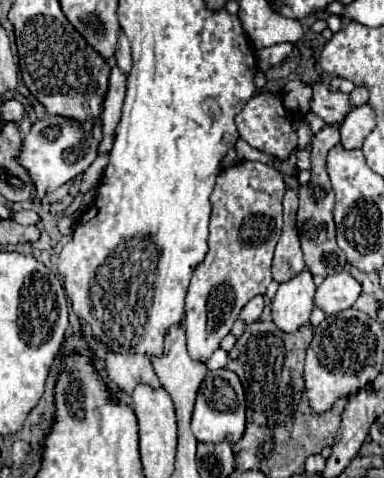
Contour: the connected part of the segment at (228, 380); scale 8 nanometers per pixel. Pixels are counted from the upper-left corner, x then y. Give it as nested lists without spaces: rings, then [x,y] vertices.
[[[219,369],[219,371],[209,371],[205,375],[203,385],[199,387],[199,393],[197,393],[191,429],[197,441],[203,441],[203,443],[227,441],[233,445],[235,441],[239,441],[245,429],[245,393],[235,373],[231,373],[229,369]]]

